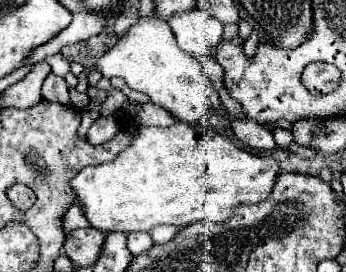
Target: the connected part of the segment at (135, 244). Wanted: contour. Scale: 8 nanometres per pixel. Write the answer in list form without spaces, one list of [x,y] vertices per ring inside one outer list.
[[[131,232],[127,234],[127,248],[133,256],[147,252],[153,246],[153,240],[147,232]]]

